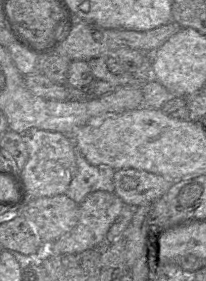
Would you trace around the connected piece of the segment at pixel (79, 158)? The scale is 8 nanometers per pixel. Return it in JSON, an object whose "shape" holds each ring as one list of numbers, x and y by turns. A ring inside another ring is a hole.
{"shape":[[76,149,76,173,65,195,80,204,94,191,114,192,115,169,106,165,93,165]]}

